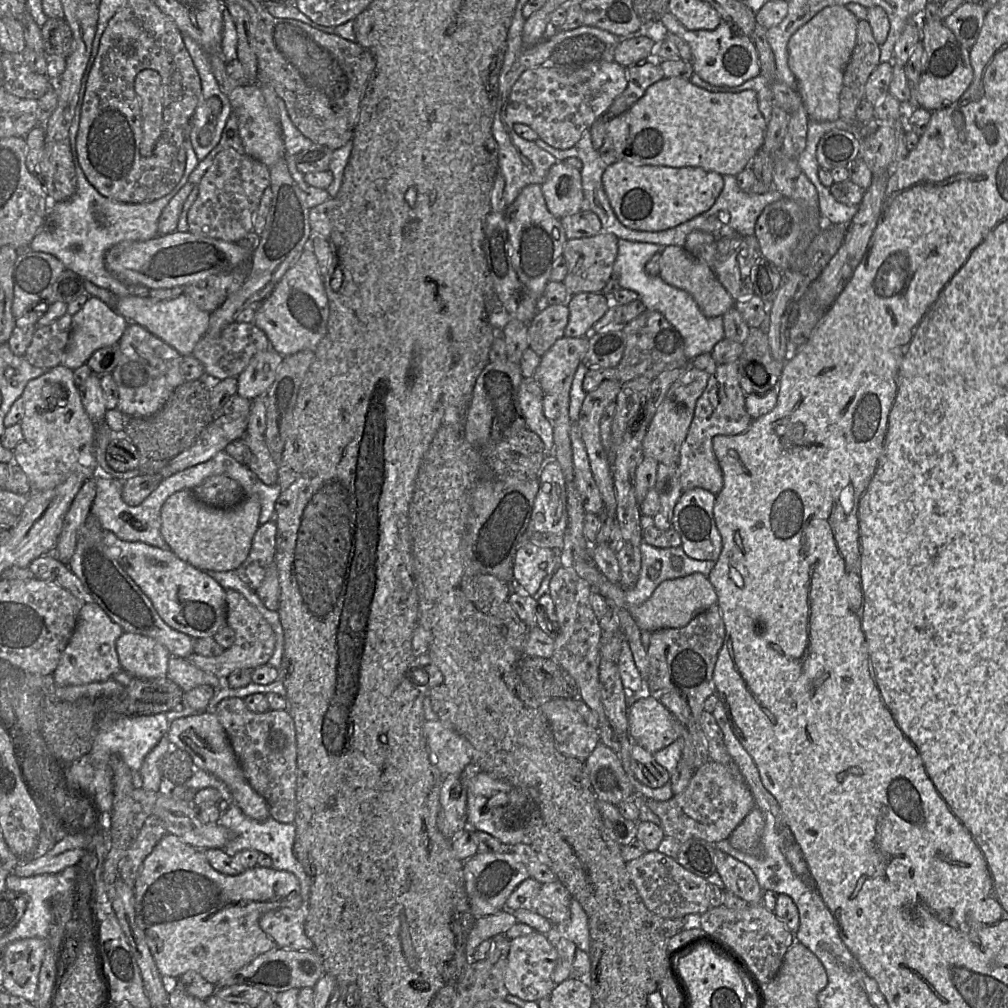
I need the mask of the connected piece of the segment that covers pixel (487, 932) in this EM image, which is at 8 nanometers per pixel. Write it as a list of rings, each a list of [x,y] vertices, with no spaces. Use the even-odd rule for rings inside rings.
[[[508,909],[494,915],[476,918],[476,923],[466,942],[465,950],[469,959],[475,954],[483,941],[493,939],[501,933],[505,934],[513,925],[518,923],[516,917]]]

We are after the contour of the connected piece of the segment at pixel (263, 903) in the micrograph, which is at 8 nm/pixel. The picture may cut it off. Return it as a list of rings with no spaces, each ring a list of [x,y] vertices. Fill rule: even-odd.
[[[166,833],[143,861],[134,885],[135,918],[142,930],[155,964],[167,981],[192,970],[215,985],[229,978],[258,955],[276,948],[275,942],[261,929],[259,920],[268,911],[304,906],[296,876],[273,868],[254,868],[226,875],[216,871],[204,851]]]

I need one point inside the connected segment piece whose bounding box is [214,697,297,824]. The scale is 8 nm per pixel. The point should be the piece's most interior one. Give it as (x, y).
(264, 743)

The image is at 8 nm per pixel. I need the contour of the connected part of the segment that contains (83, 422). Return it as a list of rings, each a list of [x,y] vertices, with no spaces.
[[[60,364],[30,380],[21,395],[23,438],[13,449],[13,462],[26,474],[31,489],[54,488],[94,455],[97,425],[86,413],[73,379],[73,370]]]

